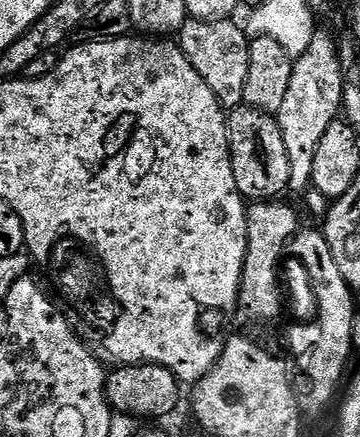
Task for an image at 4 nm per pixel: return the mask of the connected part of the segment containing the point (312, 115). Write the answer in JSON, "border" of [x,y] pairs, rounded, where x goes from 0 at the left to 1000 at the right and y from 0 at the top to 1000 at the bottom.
{"border":[[[869,78],[850,121],[819,128],[806,197],[794,204],[794,224],[772,259],[772,279],[783,295],[783,323],[794,323],[794,359],[806,359],[806,414],[800,437],[842,442],[858,432],[872,396],[872,350],[883,343],[883,323],[894,323],[906,295],[947,261],[956,243],[956,151],[944,130],[944,108],[911,80]]]}

